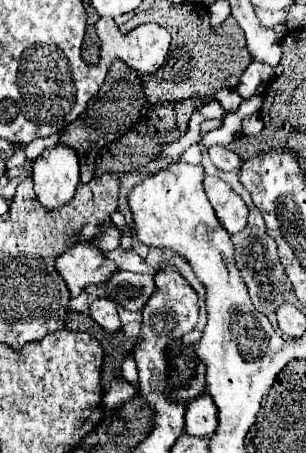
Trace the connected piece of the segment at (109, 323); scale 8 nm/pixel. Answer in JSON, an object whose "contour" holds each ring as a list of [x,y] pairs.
{"contour":[[[96,299],[90,305],[90,315],[98,325],[102,325],[110,333],[120,329],[120,317],[118,317],[114,301],[110,301],[110,299]]]}

